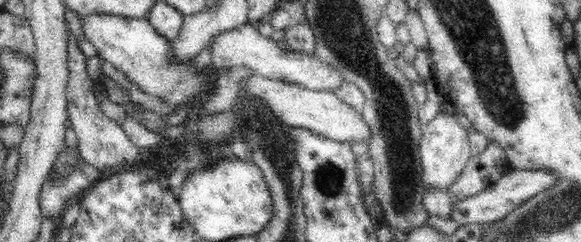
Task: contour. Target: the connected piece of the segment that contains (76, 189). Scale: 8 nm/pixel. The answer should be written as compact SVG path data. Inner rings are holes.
M80 168L76 169L64 183L60 185L51 185L44 183L41 191L39 202L41 205L41 213L44 216L54 217L54 221L58 222L63 210L68 203L88 187L87 178Z

